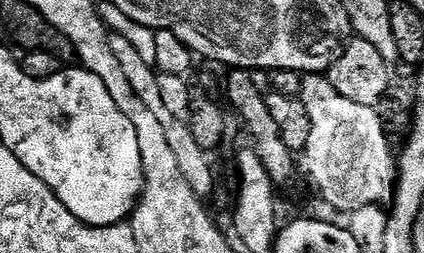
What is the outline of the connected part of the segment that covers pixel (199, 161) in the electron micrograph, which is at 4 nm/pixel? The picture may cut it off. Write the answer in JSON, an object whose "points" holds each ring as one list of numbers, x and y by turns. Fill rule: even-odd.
{"points":[[114,33,110,34,109,42,115,59,123,68,123,75,130,80,131,87,135,90,135,95,139,96,139,99,155,115,155,120,163,127,163,132,167,135,167,144,170,145,175,159,179,162,179,171,183,171,183,179,187,179,191,191,197,193,198,197,208,198,208,193,212,191,213,184,217,181,216,175,213,174,213,161,209,158,212,157,210,150,199,147,199,143,195,143,195,135,191,135,188,124,175,119,175,115,171,115,171,111,164,106,163,99,160,98,158,74,151,65,140,58,139,51,135,50,135,47,127,39]]}

